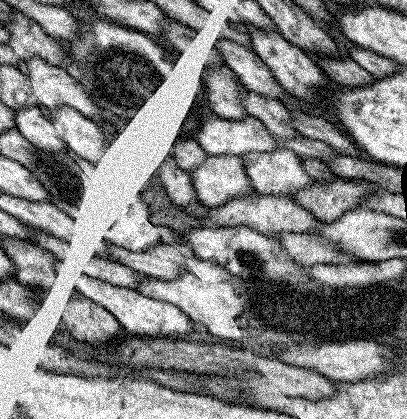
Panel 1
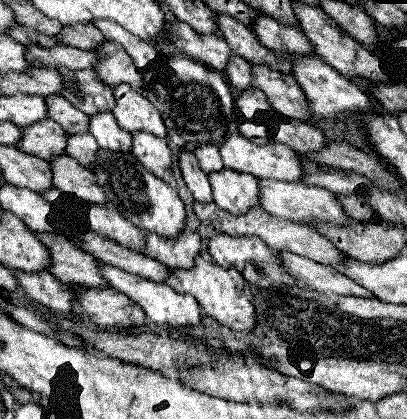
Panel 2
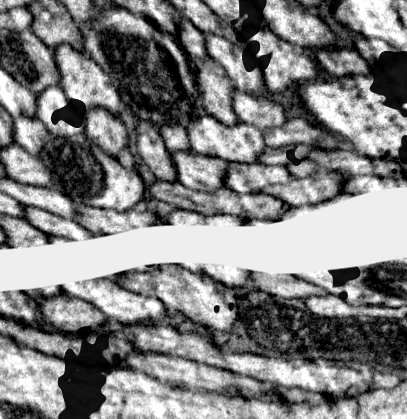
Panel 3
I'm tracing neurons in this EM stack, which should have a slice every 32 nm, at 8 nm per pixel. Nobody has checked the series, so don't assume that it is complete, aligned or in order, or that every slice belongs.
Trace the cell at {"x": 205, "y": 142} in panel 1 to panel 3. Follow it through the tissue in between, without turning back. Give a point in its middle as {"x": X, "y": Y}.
{"x": 245, "y": 145}

